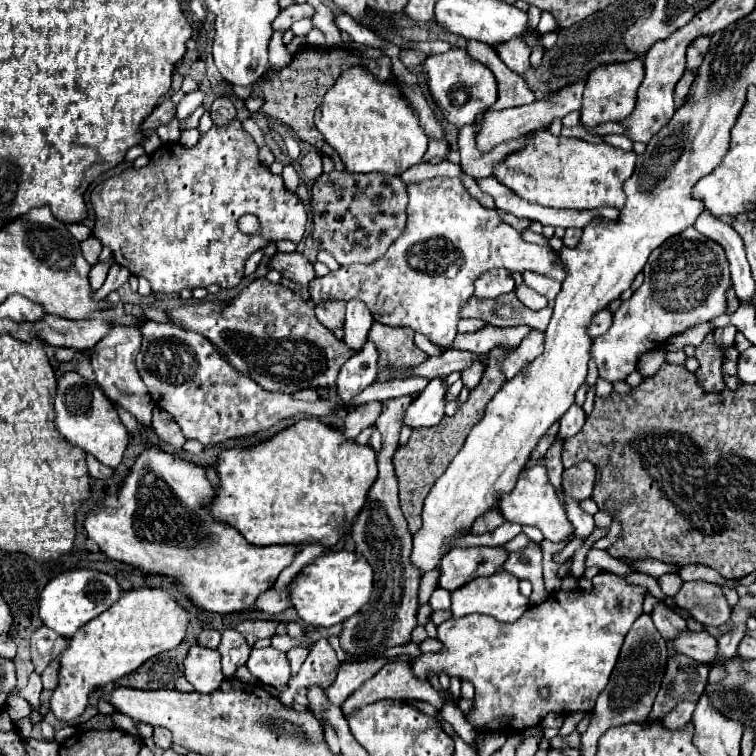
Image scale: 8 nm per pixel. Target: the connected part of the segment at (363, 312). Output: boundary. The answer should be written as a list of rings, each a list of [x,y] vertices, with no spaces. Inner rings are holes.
[[[350,300],[348,310],[346,310],[346,324],[344,324],[344,342],[354,352],[360,352],[368,340],[368,332],[372,324],[374,320],[366,304],[360,304],[358,300]]]

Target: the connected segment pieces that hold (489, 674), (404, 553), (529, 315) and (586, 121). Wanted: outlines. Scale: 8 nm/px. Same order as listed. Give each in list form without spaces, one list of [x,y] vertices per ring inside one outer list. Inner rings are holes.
[[[600,572],[592,580],[592,590],[558,590],[556,596],[548,596],[548,600],[540,606],[530,606],[528,612],[524,612],[524,616],[516,620],[516,624],[500,624],[498,620],[488,620],[488,616],[450,618],[438,628],[438,640],[444,644],[444,650],[434,654],[422,654],[412,662],[412,670],[422,680],[428,678],[430,670],[436,674],[444,670],[448,676],[470,680],[476,686],[476,698],[474,708],[466,714],[466,718],[480,730],[496,732],[496,726],[506,722],[510,730],[522,732],[524,728],[538,726],[540,720],[550,712],[560,716],[576,710],[590,712],[596,704],[596,696],[608,684],[608,676],[612,674],[626,632],[632,628],[634,620],[644,614],[644,596],[646,588],[628,584],[616,574]],[[540,688],[550,690],[548,698],[542,698],[538,694]]]
[[[392,398],[384,402],[382,414],[376,420],[376,428],[382,434],[382,450],[378,452],[378,480],[370,490],[368,502],[360,512],[358,520],[352,526],[352,540],[356,542],[356,554],[364,556],[374,568],[374,592],[352,618],[342,622],[340,646],[348,654],[350,662],[368,660],[368,656],[382,654],[392,646],[404,646],[410,642],[410,634],[416,628],[416,612],[418,612],[418,582],[420,574],[412,568],[410,552],[412,552],[412,534],[402,516],[398,504],[398,482],[394,476],[392,456],[398,448],[400,436],[400,416],[404,416],[412,398]]]
[[[516,292],[486,300],[486,298],[478,298],[472,296],[462,308],[460,308],[460,318],[482,318],[492,326],[520,326],[526,324],[530,328],[536,328],[540,332],[544,332],[544,328],[548,326],[548,320],[552,318],[552,308],[544,308],[544,310],[530,310],[526,308],[518,298]]]
[[[638,58],[632,62],[620,62],[610,64],[608,68],[592,70],[586,82],[584,100],[580,108],[580,124],[586,128],[594,128],[602,122],[622,122],[624,118],[628,118],[636,106],[636,92],[642,80],[644,80],[644,64]]]

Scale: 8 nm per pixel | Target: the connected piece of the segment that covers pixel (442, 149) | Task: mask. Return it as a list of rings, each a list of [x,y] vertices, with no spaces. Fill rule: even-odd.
[[[430,138],[428,152],[426,152],[424,160],[426,160],[426,162],[428,162],[430,158],[444,158],[444,160],[446,160],[446,156],[448,156],[448,150],[450,150],[450,146],[448,146],[448,140],[444,140],[444,138],[440,138],[440,140],[436,140],[436,138]]]

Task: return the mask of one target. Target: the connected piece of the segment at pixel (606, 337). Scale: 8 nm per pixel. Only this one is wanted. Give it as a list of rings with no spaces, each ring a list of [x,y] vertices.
[[[686,228],[680,236],[672,236],[660,248],[652,252],[648,264],[644,266],[644,284],[632,294],[630,300],[624,300],[620,308],[612,314],[612,326],[606,334],[598,336],[592,344],[592,358],[598,366],[600,378],[604,380],[624,380],[630,372],[636,370],[638,356],[656,348],[658,344],[666,342],[670,336],[680,334],[696,324],[708,322],[726,312],[726,298],[724,292],[730,288],[730,272],[728,260],[720,244],[708,240],[696,228]]]

